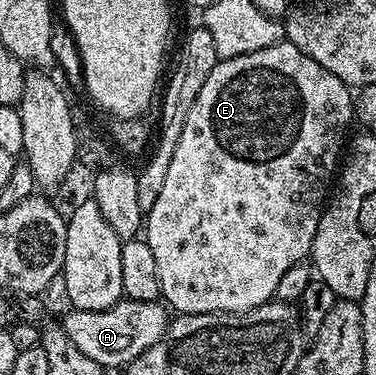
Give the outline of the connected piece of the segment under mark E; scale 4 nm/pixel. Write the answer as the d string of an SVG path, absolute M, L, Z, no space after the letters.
M286 39L277 42L273 47L261 47L261 51L224 57L217 62L213 71L209 71L209 79L205 79L205 87L201 87L193 107L189 107L189 119L185 119L185 127L181 127L181 139L177 139L177 151L173 151L173 160L170 161L169 171L165 174L165 183L153 207L145 214L145 240L149 251L153 251L153 263L157 263L159 292L162 300L172 310L176 309L176 314L228 311L246 313L249 309L256 309L258 305L263 305L275 297L277 283L281 275L289 271L289 267L306 262L310 258L313 239L317 235L317 223L323 214L325 202L329 197L329 186L336 176L341 154L349 137L347 124L353 121L356 113L353 93L348 85Z

